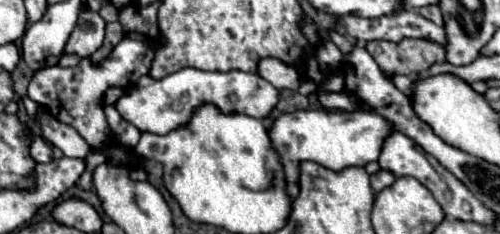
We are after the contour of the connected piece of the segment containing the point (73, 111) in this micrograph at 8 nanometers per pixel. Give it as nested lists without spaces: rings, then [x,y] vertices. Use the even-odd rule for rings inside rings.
[[[125,37],[111,55],[101,61],[93,63],[89,57],[83,57],[75,67],[43,67],[35,71],[29,83],[29,97],[39,105],[47,107],[47,111],[57,117],[59,121],[77,129],[77,133],[93,147],[105,147],[109,141],[109,123],[102,107],[103,93],[109,87],[127,87],[129,83],[137,83],[141,75],[147,75],[151,69],[151,61],[155,57],[155,45],[147,41],[135,41]]]

